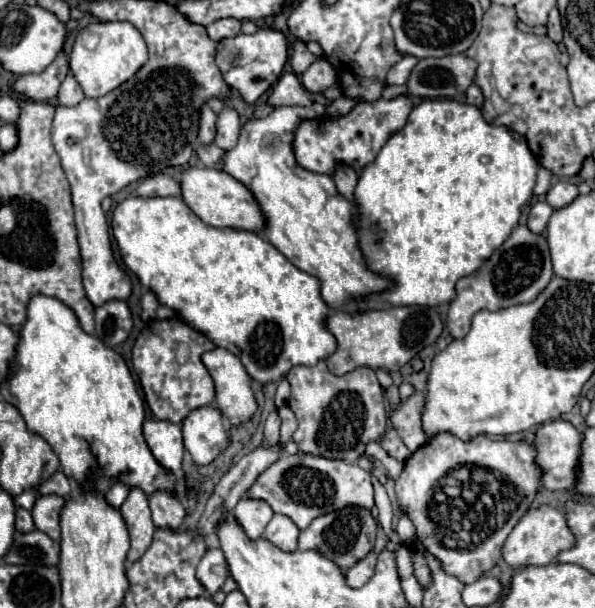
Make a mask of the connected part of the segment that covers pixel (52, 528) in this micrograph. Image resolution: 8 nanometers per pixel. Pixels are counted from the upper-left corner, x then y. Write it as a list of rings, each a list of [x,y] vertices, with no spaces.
[[[46,495],[46,497],[38,497],[32,509],[36,529],[44,531],[54,541],[60,541],[60,513],[64,505],[66,505],[64,497]]]

